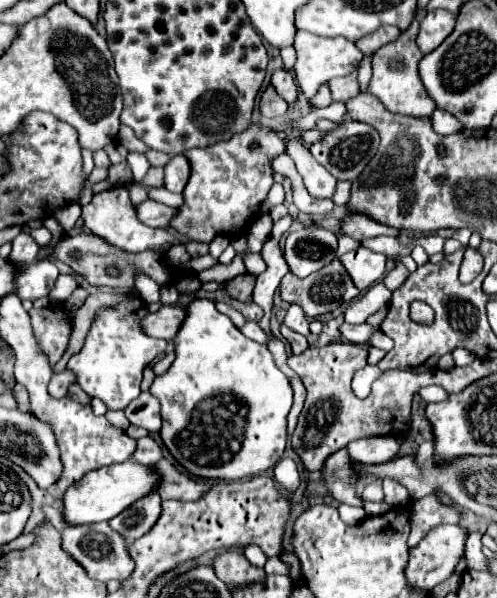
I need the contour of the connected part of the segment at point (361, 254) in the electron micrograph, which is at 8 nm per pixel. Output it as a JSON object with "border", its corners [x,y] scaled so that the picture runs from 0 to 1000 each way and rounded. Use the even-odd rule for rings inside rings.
{"border":[[[728,411],[720,418],[708,418],[692,428],[684,428],[680,435],[692,441],[708,472],[724,485],[736,485],[748,475],[757,475],[777,452],[777,428],[748,421],[740,415],[728,415]]]}

